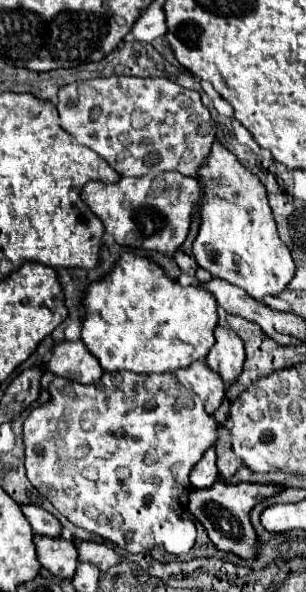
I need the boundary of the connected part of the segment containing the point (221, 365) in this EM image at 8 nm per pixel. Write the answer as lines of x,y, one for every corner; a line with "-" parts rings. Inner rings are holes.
220,326
216,328
216,344
208,352
208,366
220,374
220,378
230,386
240,376
244,366
244,346
234,332
226,332

